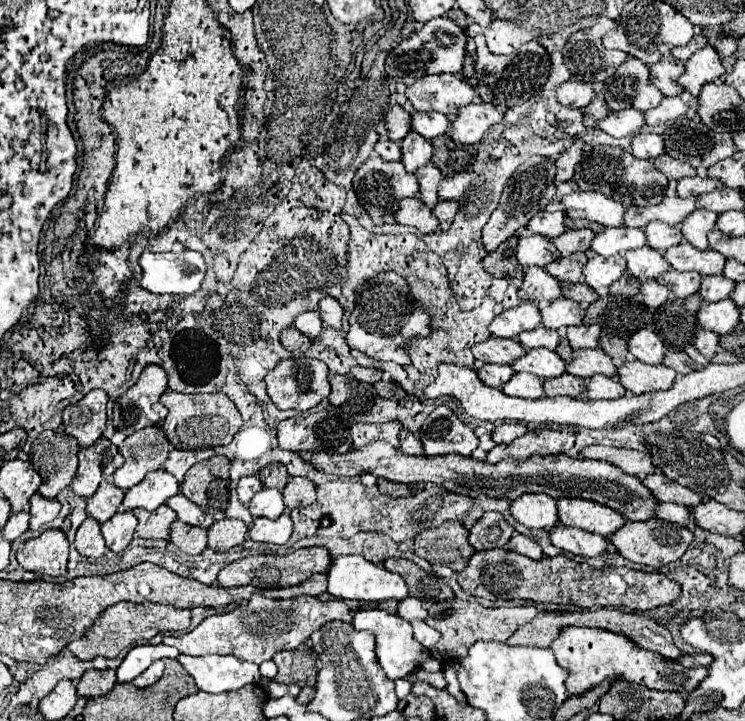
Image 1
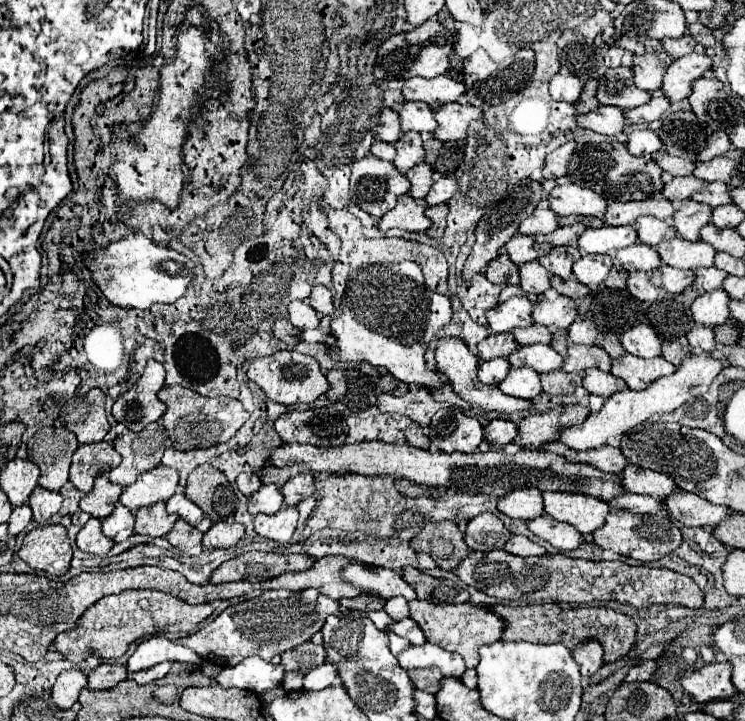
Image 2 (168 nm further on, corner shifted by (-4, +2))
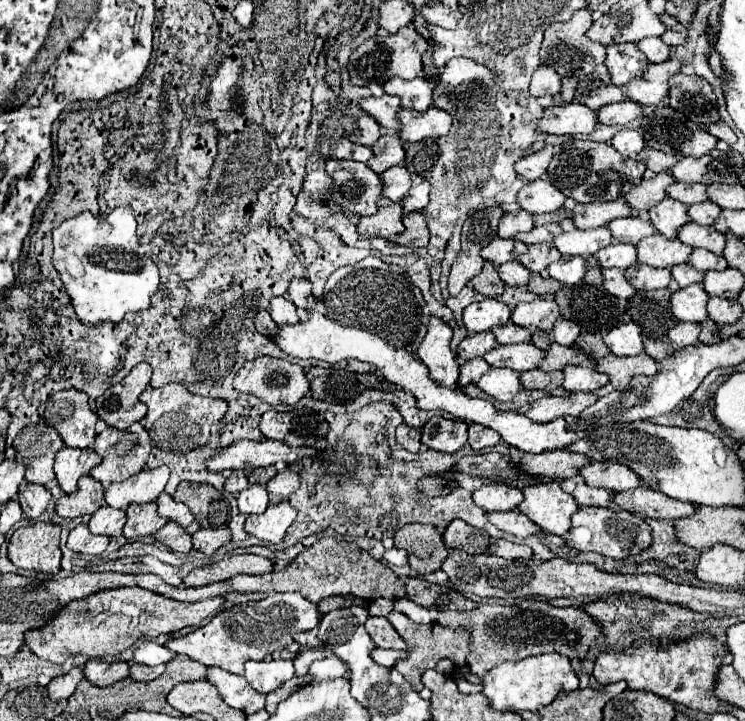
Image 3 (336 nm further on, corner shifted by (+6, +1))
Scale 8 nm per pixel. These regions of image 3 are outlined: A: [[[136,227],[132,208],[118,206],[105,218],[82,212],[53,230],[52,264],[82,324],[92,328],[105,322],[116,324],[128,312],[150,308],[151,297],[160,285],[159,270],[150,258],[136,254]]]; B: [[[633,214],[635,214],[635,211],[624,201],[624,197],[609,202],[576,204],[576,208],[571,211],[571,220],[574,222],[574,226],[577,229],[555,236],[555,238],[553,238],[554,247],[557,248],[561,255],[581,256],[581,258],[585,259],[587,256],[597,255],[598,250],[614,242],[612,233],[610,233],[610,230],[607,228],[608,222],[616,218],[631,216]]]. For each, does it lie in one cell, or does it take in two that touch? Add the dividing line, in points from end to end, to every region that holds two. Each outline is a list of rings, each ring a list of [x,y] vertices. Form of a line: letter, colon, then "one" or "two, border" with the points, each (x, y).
A: one
B: two, border (606, 227), (591, 228), (577, 229)

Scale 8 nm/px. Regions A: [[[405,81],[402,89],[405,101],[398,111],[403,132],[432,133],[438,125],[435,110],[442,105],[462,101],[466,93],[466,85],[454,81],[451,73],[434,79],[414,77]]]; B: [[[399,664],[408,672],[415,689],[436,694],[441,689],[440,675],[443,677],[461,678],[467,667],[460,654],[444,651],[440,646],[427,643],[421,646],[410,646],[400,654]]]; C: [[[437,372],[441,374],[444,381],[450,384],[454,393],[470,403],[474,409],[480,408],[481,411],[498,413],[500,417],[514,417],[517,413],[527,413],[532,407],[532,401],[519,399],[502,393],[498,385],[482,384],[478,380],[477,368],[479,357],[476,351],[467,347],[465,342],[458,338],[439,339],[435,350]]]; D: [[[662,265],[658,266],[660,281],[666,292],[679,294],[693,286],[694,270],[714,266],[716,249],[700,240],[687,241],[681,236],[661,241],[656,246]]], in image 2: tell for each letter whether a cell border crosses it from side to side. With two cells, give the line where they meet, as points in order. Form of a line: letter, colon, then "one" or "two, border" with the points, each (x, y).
A: two, border (404, 101), (421, 100), (435, 109)
B: two, border (407, 671), (414, 667), (421, 667), (436, 670), (440, 674)
C: one
D: two, border (663, 264), (675, 268), (690, 268), (693, 270)

